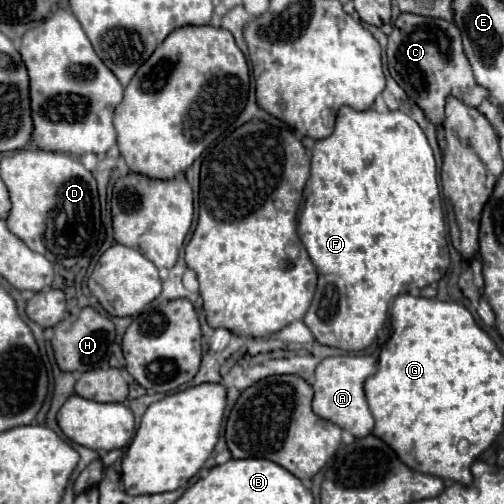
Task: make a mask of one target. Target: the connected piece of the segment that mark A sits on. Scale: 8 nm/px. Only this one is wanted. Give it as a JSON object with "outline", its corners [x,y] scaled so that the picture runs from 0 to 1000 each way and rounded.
{"outline":[[[659,706],[631,722],[623,750],[623,798],[619,810],[635,829],[671,841],[706,869],[722,869],[742,849],[742,825],[722,786],[722,754],[750,738],[750,714],[742,706]]]}

